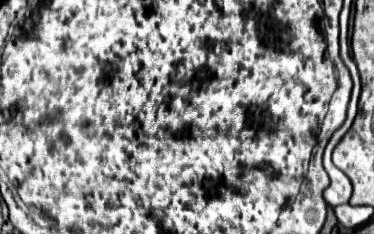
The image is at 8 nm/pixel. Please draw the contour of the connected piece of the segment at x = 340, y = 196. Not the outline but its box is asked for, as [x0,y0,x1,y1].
[324,182,352,206]

